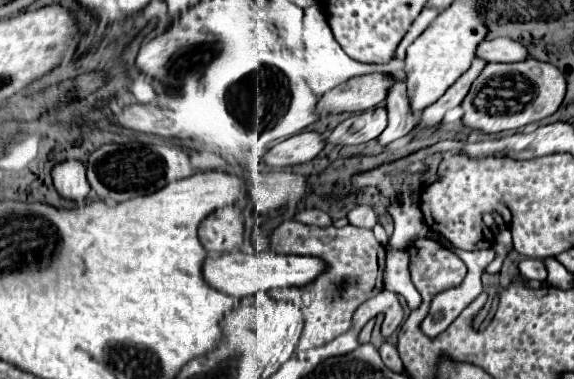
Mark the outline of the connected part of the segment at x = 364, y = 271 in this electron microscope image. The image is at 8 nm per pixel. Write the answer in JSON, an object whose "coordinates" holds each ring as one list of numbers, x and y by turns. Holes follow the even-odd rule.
{"coordinates":[[297,220,283,222,277,230,273,230,269,238,269,246,279,254,301,254,301,256,317,256,321,250,321,258,329,264,329,270,321,274,315,282,301,286,301,288,283,288,273,294,275,300,285,300,295,304,305,318,305,328,299,338,297,350,309,350,323,346,337,338,339,334,351,328,353,312,369,300,373,294,379,292,379,250,383,246,375,240,371,230,345,226,345,228,317,228,307,226],[309,312,309,314,307,314]]}

